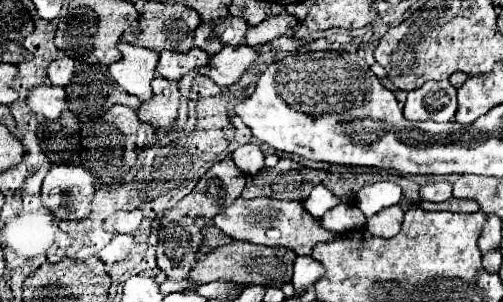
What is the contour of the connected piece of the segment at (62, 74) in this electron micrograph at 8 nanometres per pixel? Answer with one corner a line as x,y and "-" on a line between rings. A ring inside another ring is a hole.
60,53
58,59
52,61
48,67
48,81
54,87
68,87
72,79
74,79
74,61

